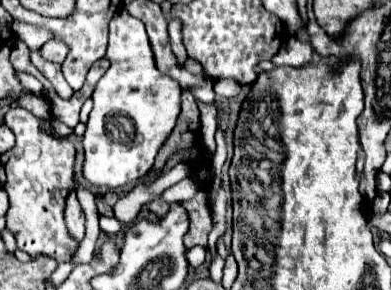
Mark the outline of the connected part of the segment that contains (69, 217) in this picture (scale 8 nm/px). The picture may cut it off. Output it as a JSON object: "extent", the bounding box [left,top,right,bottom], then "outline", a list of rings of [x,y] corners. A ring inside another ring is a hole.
{"extent":[64,188,84,242],"outline":[[[76,188],[70,190],[70,194],[66,196],[66,210],[64,210],[64,220],[68,226],[70,236],[76,242],[82,242],[84,238],[84,212],[80,208],[80,202],[76,198]]]}

